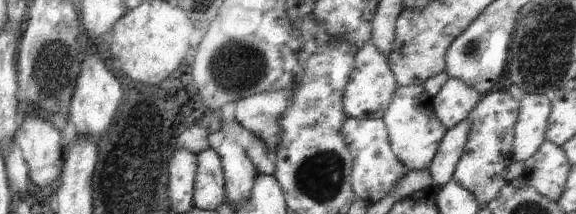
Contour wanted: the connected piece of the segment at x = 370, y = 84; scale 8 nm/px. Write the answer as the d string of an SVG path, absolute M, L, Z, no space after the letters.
M372 42L366 43L354 56L354 70L344 88L342 110L347 117L358 120L381 119L396 88L398 88L396 78L386 58L380 54L380 50Z

